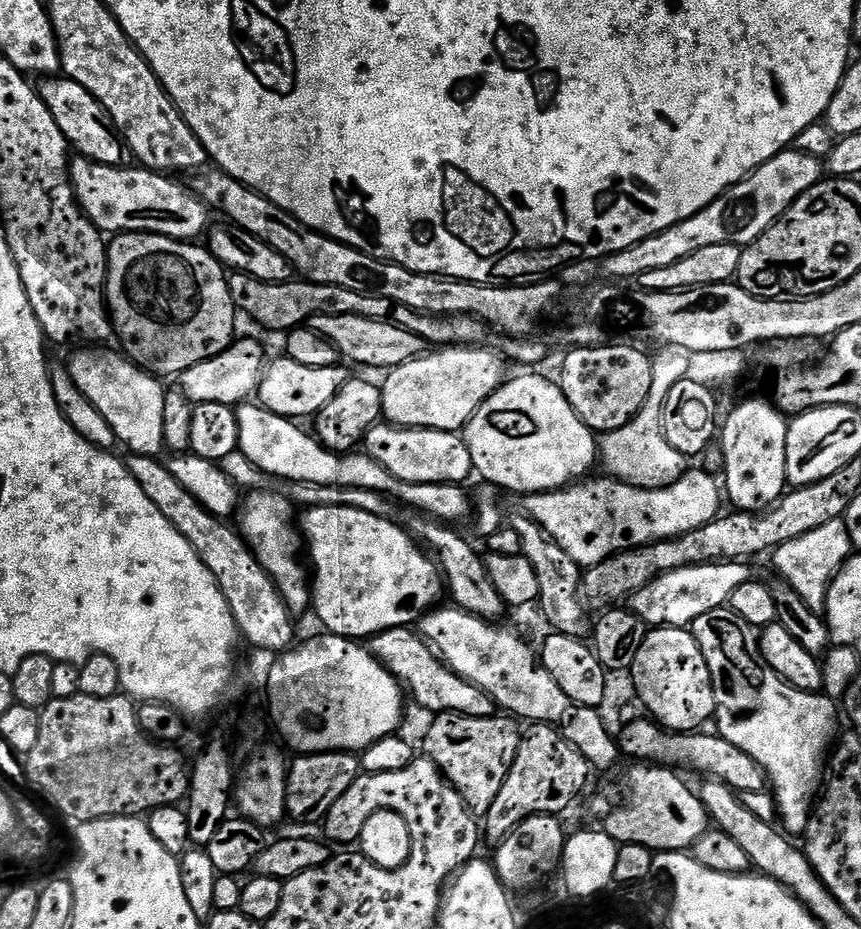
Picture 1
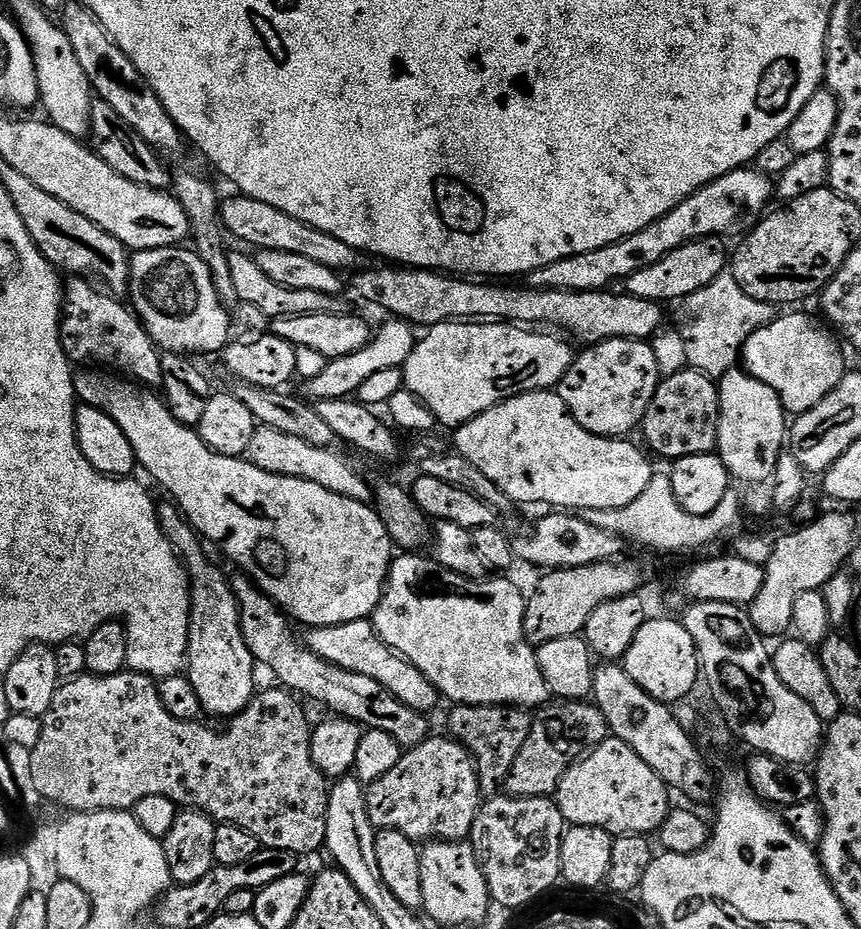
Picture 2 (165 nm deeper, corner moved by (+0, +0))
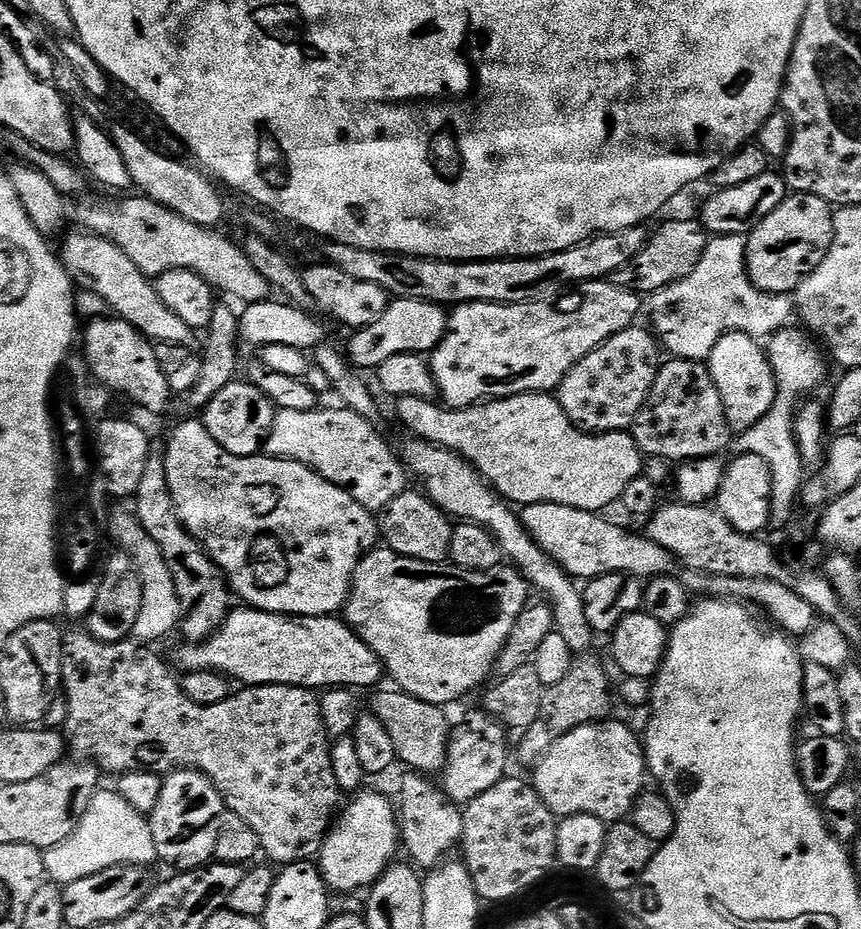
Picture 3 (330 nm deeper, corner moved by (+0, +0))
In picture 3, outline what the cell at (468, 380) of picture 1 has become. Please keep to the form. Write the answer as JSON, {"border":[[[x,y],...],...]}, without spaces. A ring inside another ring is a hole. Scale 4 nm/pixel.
{"border":[[[611,279],[588,280],[584,284],[571,285],[553,300],[533,298],[527,304],[474,302],[455,305],[448,317],[448,329],[442,342],[430,353],[439,399],[449,409],[455,410],[472,408],[475,404],[505,396],[520,396],[523,392],[551,393],[562,378],[566,378],[570,369],[590,354],[590,350],[614,334],[633,327],[640,308],[642,312],[641,293],[620,288]]]}

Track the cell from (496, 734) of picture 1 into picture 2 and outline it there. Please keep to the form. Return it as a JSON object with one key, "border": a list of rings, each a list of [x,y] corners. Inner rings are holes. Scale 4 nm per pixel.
{"border":[[[458,704],[451,710],[447,729],[451,739],[460,741],[471,753],[481,793],[488,798],[496,796],[507,785],[510,766],[530,734],[533,713],[503,704]]]}

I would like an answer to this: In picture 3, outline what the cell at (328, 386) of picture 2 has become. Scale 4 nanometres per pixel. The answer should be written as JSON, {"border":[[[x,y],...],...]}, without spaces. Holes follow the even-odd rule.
{"border":[[[414,298],[393,299],[378,322],[370,322],[370,326],[357,328],[351,333],[352,341],[346,347],[346,355],[357,369],[374,370],[382,366],[386,358],[394,358],[394,354],[430,354],[446,334],[448,317],[449,313],[442,304],[418,302]]]}

